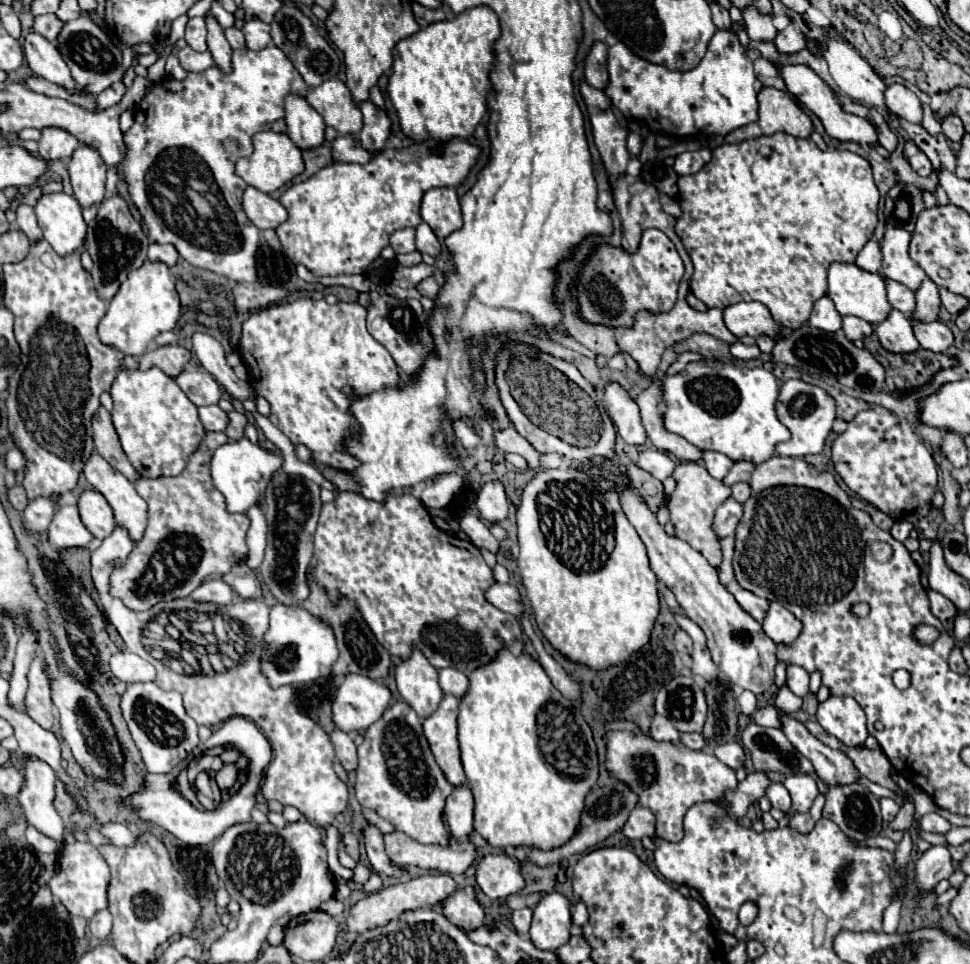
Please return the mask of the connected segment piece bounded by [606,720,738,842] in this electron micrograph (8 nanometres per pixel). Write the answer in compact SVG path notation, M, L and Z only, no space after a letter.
M630 720L606 724L606 770L610 778L628 784L638 796L638 806L646 806L656 816L656 836L680 842L684 836L684 814L698 802L716 802L728 788L736 788L734 770L720 764L716 756L684 748L682 744L656 742Z

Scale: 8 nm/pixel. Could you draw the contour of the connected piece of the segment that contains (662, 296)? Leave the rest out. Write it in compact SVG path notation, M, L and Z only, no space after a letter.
M646 230L636 254L628 254L622 248L604 244L586 260L580 270L576 286L580 316L596 324L632 326L638 310L668 312L676 302L676 290L682 274L682 258L678 256L670 238L660 230Z

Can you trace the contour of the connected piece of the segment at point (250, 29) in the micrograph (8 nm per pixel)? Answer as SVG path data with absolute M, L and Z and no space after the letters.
M258 18L248 20L248 22L244 24L242 32L244 32L244 36L246 36L246 48L248 48L248 50L258 52L258 50L262 50L262 48L266 48L266 46L272 44L270 26L264 24L264 22L258 20Z

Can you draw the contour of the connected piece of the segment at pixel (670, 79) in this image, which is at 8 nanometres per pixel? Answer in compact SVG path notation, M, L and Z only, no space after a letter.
M718 30L708 44L702 62L688 72L672 72L634 56L622 42L608 48L610 84L604 90L612 104L628 118L646 126L652 134L668 136L726 136L758 118L754 92L756 74L746 48L732 32Z

